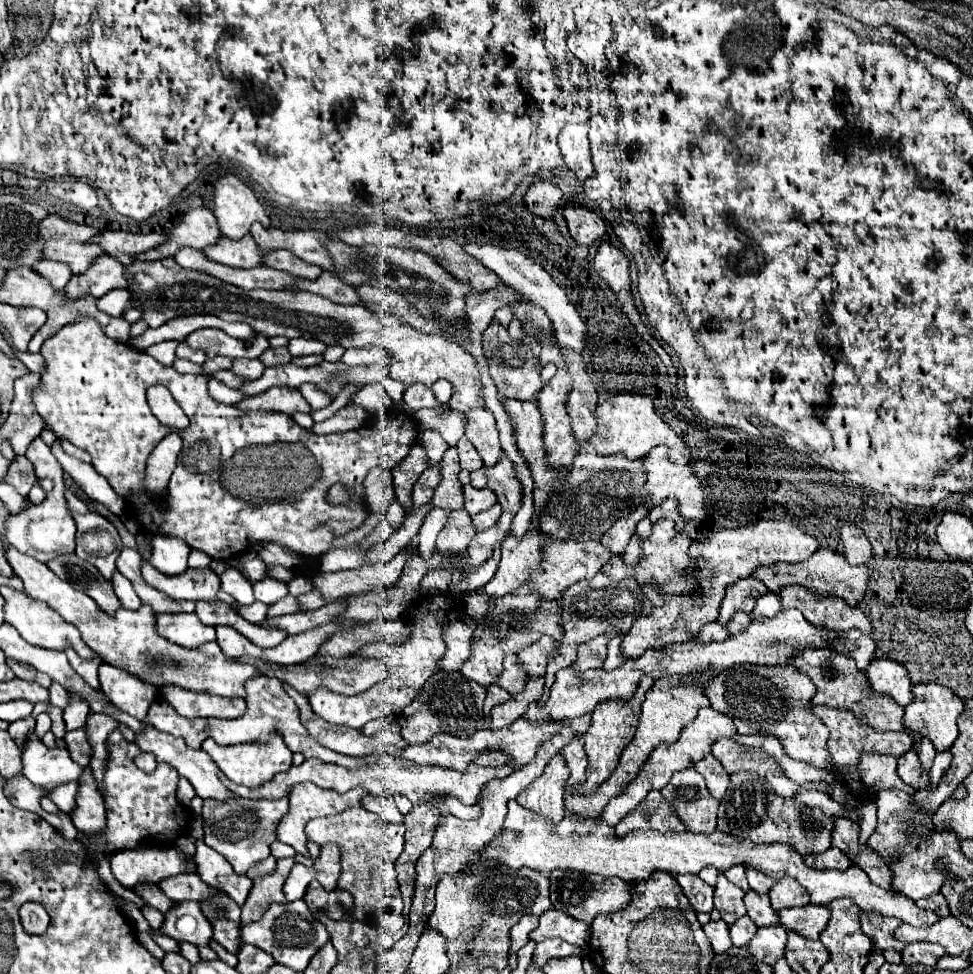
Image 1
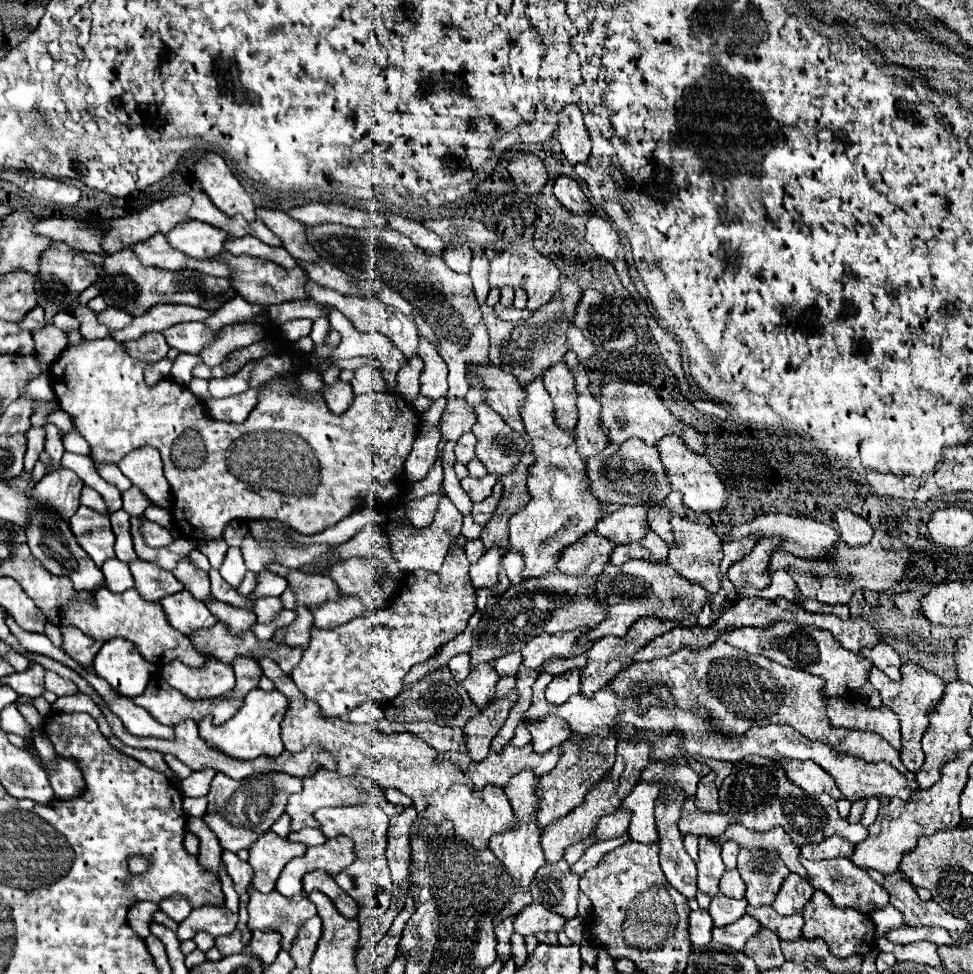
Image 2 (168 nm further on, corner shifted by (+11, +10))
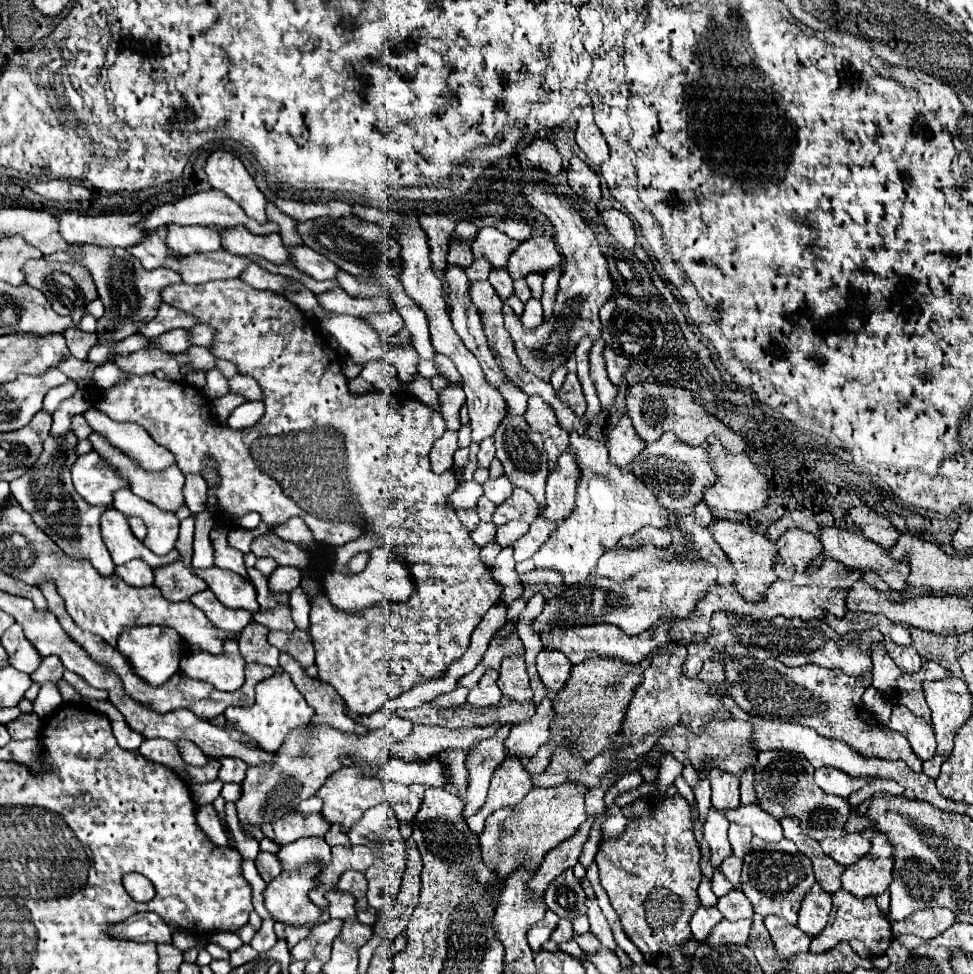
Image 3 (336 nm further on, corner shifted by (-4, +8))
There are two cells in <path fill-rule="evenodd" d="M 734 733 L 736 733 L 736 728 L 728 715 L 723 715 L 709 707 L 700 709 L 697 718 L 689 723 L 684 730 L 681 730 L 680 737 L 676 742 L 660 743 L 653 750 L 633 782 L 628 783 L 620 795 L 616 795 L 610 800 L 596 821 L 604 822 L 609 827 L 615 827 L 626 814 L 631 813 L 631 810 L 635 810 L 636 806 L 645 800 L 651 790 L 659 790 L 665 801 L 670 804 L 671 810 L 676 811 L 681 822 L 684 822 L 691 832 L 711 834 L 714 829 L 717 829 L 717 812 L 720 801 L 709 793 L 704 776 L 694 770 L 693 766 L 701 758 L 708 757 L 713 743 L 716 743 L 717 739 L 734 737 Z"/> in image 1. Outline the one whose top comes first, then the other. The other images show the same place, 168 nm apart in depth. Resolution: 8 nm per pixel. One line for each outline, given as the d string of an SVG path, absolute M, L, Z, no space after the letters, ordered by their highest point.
M709 707L700 709L697 718L689 723L684 730L681 730L680 737L676 742L660 743L653 750L633 782L628 783L628 786L625 786L625 790L620 795L616 795L615 798L610 800L610 803L601 811L596 821L604 822L609 827L615 827L626 814L631 813L631 810L635 810L636 806L645 800L651 790L661 791L661 789L664 789L664 786L668 785L670 777L676 772L693 767L701 758L708 757L713 743L716 743L717 739L734 737L734 733L736 733L736 728L728 715L723 715Z
M694 767L672 775L661 792L691 832L711 834L717 829L720 801L709 793L704 776Z

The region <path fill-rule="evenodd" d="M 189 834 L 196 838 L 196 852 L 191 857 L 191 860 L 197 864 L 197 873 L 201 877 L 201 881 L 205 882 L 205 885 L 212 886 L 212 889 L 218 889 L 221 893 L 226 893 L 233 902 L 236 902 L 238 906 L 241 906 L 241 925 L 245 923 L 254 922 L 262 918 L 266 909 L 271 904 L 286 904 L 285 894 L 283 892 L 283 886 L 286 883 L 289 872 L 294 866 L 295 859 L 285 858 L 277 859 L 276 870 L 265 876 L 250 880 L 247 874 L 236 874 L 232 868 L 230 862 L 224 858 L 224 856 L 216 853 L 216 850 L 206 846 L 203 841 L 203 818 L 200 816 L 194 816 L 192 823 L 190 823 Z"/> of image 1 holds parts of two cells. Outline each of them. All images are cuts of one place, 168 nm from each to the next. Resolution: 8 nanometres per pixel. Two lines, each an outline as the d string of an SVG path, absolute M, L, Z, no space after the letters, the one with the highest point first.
M194 816L190 823L189 834L196 838L196 852L191 860L197 864L197 873L205 885L226 893L238 906L244 907L253 880L247 874L236 874L230 862L216 850L206 846L203 841L203 818Z
M293 857L277 859L276 870L253 880L253 888L250 889L244 907L241 907L241 925L262 918L273 903L287 903L283 886L294 863Z

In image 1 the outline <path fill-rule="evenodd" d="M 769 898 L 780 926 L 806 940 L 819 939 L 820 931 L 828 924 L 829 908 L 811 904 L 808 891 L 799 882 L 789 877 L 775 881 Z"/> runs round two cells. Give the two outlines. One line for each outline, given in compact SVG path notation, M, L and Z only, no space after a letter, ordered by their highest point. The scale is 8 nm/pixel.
M781 878L774 883L769 893L772 909L780 911L782 909L804 907L811 904L809 893L794 878Z
M807 904L776 911L780 926L785 930L796 932L806 940L819 939L820 931L824 930L829 920L827 905Z

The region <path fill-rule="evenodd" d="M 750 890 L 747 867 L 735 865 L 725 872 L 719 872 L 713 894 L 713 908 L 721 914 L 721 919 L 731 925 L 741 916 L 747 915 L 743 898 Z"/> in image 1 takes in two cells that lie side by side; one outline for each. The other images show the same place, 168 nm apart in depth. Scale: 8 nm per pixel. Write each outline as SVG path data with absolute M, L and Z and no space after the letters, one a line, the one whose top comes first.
M735 865L729 870L725 870L725 876L728 881L733 882L735 886L739 886L744 893L750 890L747 879L747 867L743 865Z
M719 872L713 894L713 908L721 914L721 919L731 925L741 916L747 915L744 907L744 891L728 881L725 872Z

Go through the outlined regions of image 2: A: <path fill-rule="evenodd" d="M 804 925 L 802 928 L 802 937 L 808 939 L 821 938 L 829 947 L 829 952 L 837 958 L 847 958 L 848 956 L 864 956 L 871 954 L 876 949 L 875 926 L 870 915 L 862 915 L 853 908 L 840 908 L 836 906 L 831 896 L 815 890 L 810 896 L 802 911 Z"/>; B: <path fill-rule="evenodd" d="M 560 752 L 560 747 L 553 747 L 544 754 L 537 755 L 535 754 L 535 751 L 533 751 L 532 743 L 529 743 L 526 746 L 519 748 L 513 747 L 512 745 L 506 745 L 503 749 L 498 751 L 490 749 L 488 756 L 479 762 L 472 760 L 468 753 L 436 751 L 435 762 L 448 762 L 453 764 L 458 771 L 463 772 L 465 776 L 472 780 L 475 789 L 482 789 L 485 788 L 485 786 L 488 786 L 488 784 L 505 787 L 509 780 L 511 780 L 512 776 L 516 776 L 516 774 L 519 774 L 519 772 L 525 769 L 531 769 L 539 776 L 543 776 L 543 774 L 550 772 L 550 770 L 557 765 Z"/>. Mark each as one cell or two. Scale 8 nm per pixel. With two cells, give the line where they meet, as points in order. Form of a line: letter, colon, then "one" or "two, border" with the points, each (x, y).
A: one
B: one

